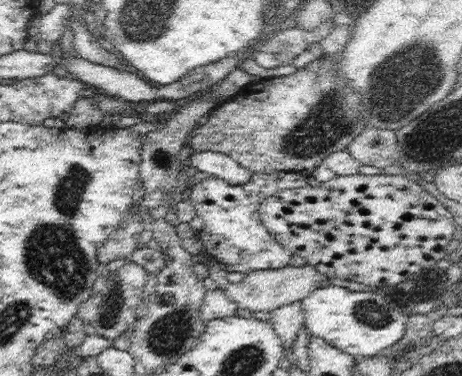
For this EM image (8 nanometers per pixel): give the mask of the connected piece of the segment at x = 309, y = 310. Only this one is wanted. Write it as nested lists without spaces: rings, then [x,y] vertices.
[[[327,286],[327,288],[317,288],[303,301],[303,313],[305,313],[304,325],[311,337],[325,339],[329,344],[333,344],[335,349],[343,353],[357,356],[363,355],[375,357],[384,353],[390,347],[395,346],[405,334],[408,316],[402,314],[399,306],[387,302],[387,296],[375,294],[373,292],[351,292],[341,286]]]

